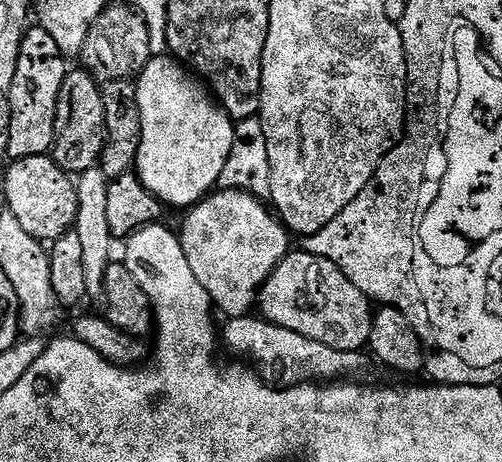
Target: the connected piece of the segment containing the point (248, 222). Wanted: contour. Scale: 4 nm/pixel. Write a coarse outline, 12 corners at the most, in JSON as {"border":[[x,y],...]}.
{"border":[[221,188],[178,229],[225,318],[249,316],[290,252],[261,198]]}

